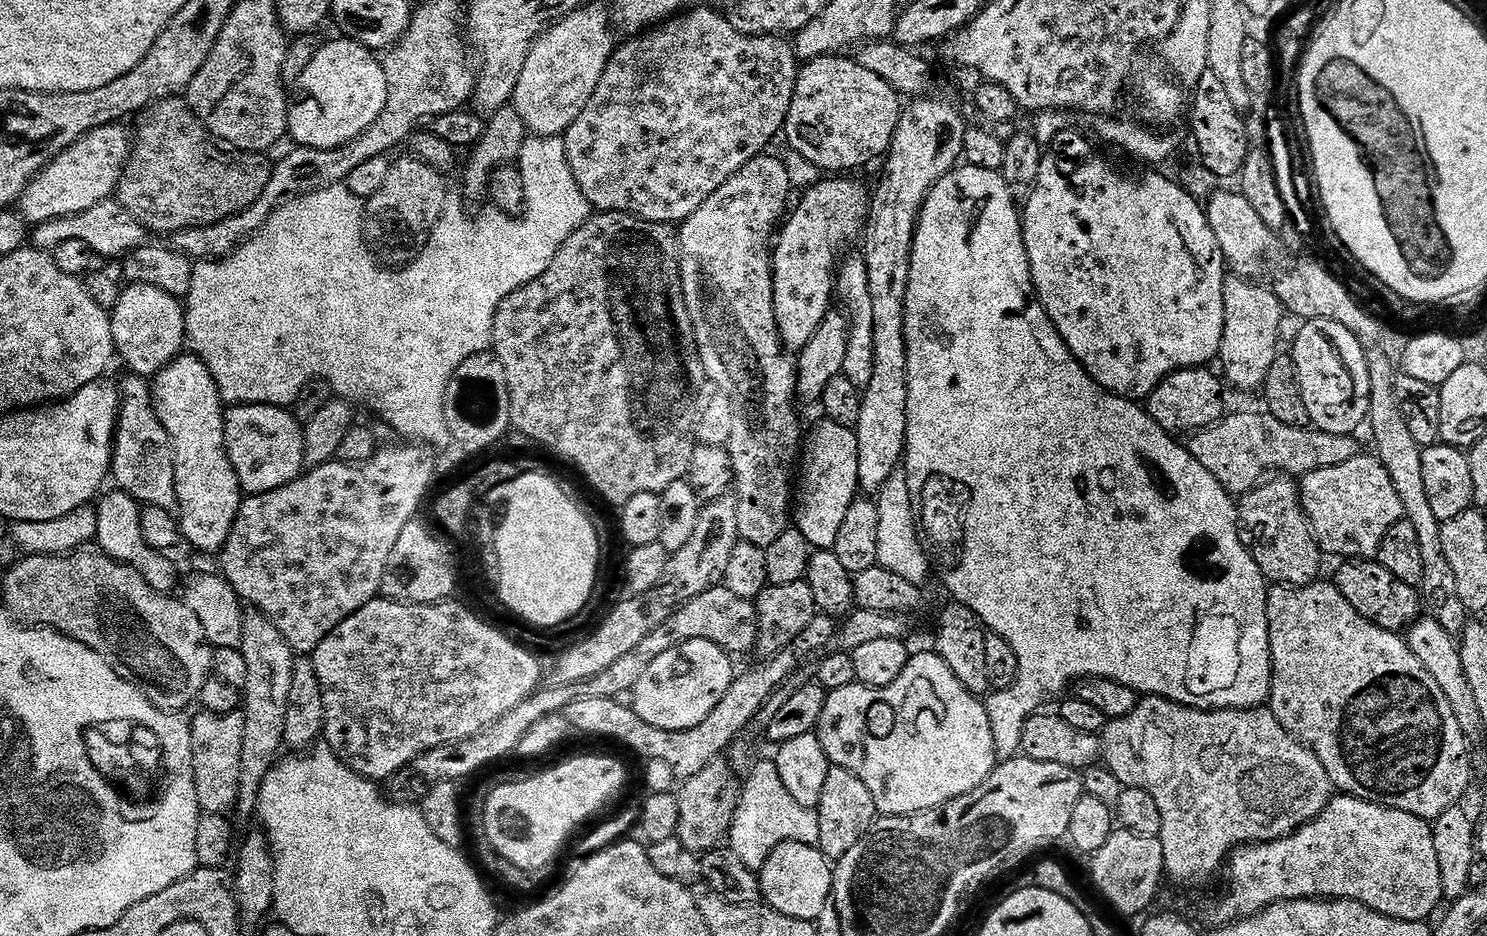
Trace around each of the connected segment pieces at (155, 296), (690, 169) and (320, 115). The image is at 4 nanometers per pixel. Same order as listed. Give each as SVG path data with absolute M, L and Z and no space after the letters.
M133 284L125 287L120 294L110 315L113 326L113 341L116 343L116 350L119 359L124 359L138 375L144 378L155 377L152 368L156 364L167 365L164 362L164 352L172 352L168 344L172 344L172 308L182 306L181 301L172 304L176 299L174 296L168 300L170 294L160 296L163 290L155 288L154 285Z
M700 8L697 12L692 11L688 10L683 14L671 17L668 22L668 34L682 30L678 34L678 38L686 36L686 40L692 40L692 42L700 40L700 34L702 34L704 54L668 54L668 52L666 54L664 52L662 54L638 54L638 56L634 56L634 60L615 60L613 56L609 57L601 81L598 82L589 105L582 110L582 114L578 115L573 125L563 133L562 141L567 159L567 171L572 172L587 203L591 204L597 213L619 214L621 217L623 217L622 215L637 216L637 221L661 226L683 222L693 216L731 176L735 176L750 161L761 155L767 149L764 147L775 136L781 135L784 119L787 117L784 114L784 100L788 100L788 76L792 76L792 69L798 64L788 64L788 56L784 56L784 52L780 52L780 48L776 48L776 44L772 44L772 36L747 36L745 32L737 30L735 25L725 17L724 21L718 14L720 12L716 10L711 12L708 8Z
M347 38L337 39L337 44L328 44L325 46L317 47L315 56L310 62L309 66L302 75L296 80L294 89L296 89L296 101L293 99L289 107L289 137L296 139L295 142L302 148L318 148L327 150L330 148L341 148L343 144L349 144L350 141L356 140L361 136L368 127L370 127L377 118L384 112L386 106L386 98L388 97L388 83L386 82L386 74L384 73L383 63L378 62L377 57L373 55L369 49L365 48L362 44L357 44L355 40Z

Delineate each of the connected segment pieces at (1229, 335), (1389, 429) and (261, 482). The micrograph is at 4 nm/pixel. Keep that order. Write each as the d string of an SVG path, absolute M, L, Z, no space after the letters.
M1240 282L1240 285L1232 287L1227 285L1223 294L1223 334L1222 342L1219 343L1219 363L1222 362L1225 381L1228 381L1240 390L1261 389L1265 385L1266 378L1271 370L1273 362L1280 353L1280 330L1282 320L1286 315L1286 309L1277 298L1273 289L1262 286L1248 286L1246 282Z
M1374 350L1368 355L1369 372L1371 374L1368 423L1370 422L1372 426L1374 440L1378 448L1376 456L1387 470L1388 476L1391 478L1392 485L1395 488L1395 492L1399 496L1399 502L1402 505L1404 512L1403 517L1414 526L1415 533L1418 534L1418 542L1422 549L1423 564L1423 582L1421 584L1421 589L1422 593L1424 592L1424 600L1432 616L1431 619L1436 624L1442 626L1448 633L1458 636L1463 633L1464 627L1468 623L1468 617L1466 617L1468 606L1461 598L1461 595L1458 594L1456 579L1453 576L1452 568L1449 566L1448 559L1445 558L1445 546L1441 540L1440 534L1440 521L1434 514L1433 507L1430 506L1429 495L1426 494L1425 476L1422 470L1423 449L1410 432L1407 415L1405 412L1402 412L1402 400L1396 390L1394 380L1398 374L1397 369L1393 366L1393 359L1391 362L1387 354L1380 351L1384 350Z
M244 404L233 407L229 412L232 413L229 416L227 413L226 427L223 429L222 436L226 441L228 461L232 463L232 469L240 480L241 493L248 496L261 496L286 486L291 480L300 479L305 471L304 428L288 413L291 411L287 407L274 404Z

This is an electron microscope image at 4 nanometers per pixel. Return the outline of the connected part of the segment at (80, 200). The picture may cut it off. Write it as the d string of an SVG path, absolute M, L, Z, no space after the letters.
M123 123L107 124L104 128L95 128L94 131L83 136L80 148L76 152L69 152L52 168L52 172L40 169L22 193L19 201L19 215L30 226L38 226L54 219L75 217L90 210L95 204L103 204L115 193L116 185L120 183L120 175L128 164L132 154L133 141L128 140L128 132Z

